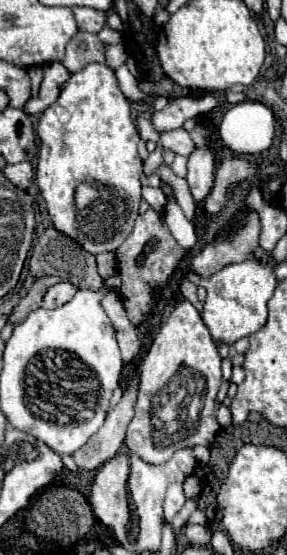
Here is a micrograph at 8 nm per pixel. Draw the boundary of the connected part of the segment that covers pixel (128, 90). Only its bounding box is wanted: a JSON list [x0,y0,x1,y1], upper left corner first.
[116,64,147,101]

